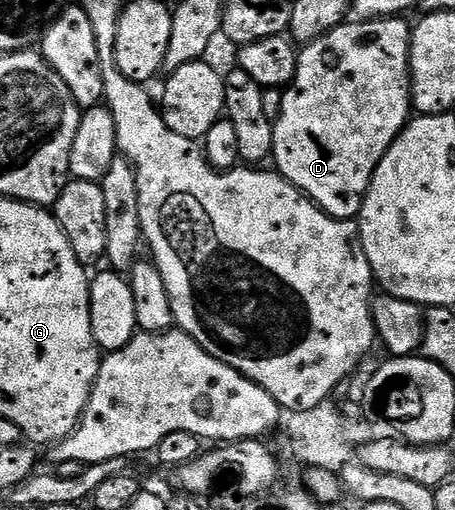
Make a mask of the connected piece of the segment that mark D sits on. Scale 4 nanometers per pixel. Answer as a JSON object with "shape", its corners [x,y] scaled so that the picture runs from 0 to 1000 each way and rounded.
{"shape":[[[892,37],[785,39],[743,47],[727,63],[684,80],[657,102],[648,159],[622,182],[618,224],[600,239],[600,316],[624,345],[734,431],[780,431],[798,382],[855,286],[905,233],[903,59]]]}

